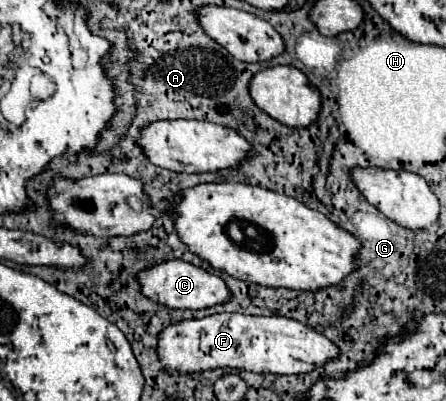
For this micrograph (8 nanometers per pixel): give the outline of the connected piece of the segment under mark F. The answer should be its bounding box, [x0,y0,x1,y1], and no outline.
[157,313,339,375]

